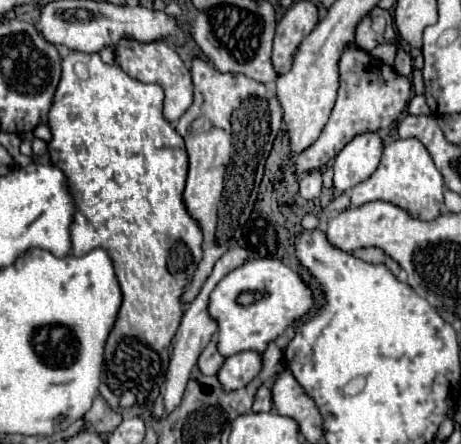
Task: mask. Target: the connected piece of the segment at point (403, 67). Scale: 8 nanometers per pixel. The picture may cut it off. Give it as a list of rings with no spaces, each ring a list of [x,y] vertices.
[[[399,49],[399,53],[397,53],[397,73],[411,77],[411,71],[413,71],[411,55],[409,55],[409,53],[405,53],[403,49]]]

